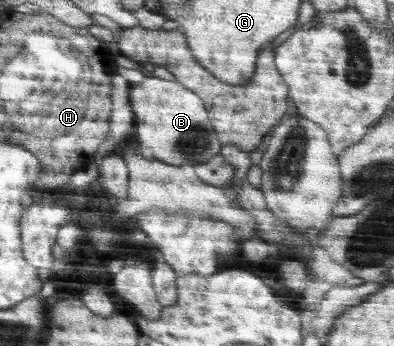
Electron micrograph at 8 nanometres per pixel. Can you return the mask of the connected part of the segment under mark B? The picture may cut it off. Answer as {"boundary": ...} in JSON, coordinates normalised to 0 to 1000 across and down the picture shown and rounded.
{"boundary":[[[386,220],[343,243],[332,292],[348,344],[348,396],[371,439],[442,480],[518,474],[561,445],[569,416],[530,344],[520,295],[454,234]]]}

